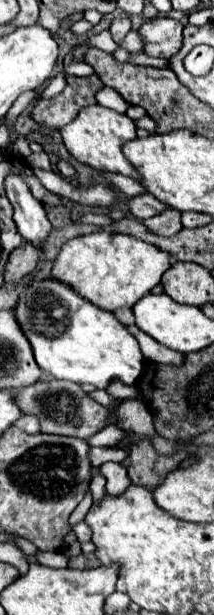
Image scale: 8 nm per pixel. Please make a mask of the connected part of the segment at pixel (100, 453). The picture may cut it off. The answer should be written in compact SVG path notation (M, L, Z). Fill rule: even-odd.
M91 446L88 458L92 466L100 468L101 464L107 462L107 460L121 462L121 458L125 458L125 450L121 450L121 448L97 448L97 446Z

